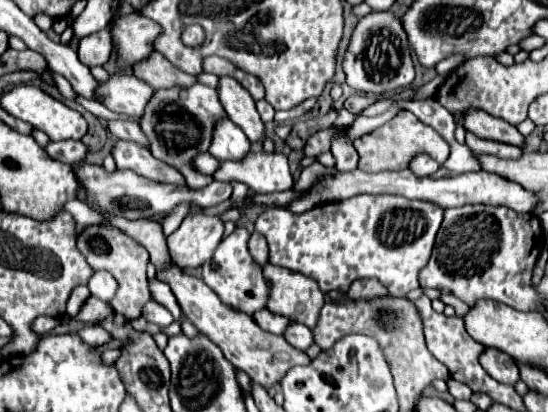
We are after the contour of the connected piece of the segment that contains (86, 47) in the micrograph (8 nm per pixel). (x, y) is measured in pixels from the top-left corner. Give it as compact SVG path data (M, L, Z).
M104 28L96 34L90 34L80 40L78 44L78 58L88 68L104 66L112 54L112 40L110 40L110 28Z

